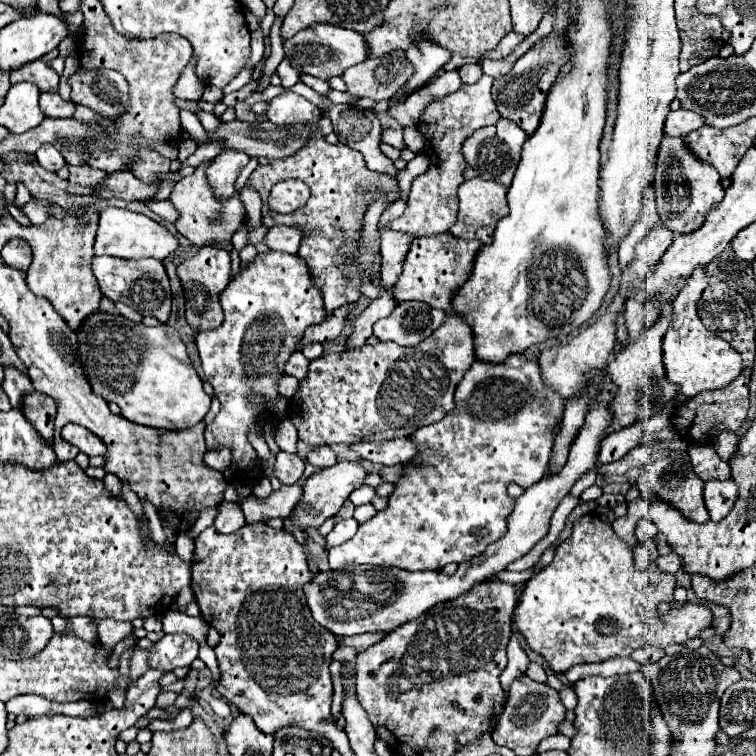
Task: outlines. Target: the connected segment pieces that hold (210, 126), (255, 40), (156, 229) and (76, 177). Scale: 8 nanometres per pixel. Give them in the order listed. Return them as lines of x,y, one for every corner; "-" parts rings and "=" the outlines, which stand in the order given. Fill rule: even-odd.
194,111
198,115
198,119
202,119
202,125
206,131
214,131
218,125
220,125
220,117
212,115
212,113
206,113
206,111
=
258,29
256,33
252,33
252,55
250,55
250,59
248,59
246,65
256,67
258,61
262,59
262,53
264,53
264,39
262,39
262,33
=
108,207
100,213
98,235
94,243
96,255
112,255
112,257
124,257
124,259
142,259
142,257
164,259
172,251
176,251
176,247
178,247
178,239
164,225
152,221
146,215
140,215
128,209
116,209
116,207
=
68,165
70,169
70,183
78,183
78,185
98,185
100,181
108,179
110,173
100,171
100,169
92,169
88,171
88,165

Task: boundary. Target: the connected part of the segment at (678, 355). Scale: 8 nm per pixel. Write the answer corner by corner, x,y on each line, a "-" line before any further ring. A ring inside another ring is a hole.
708,265
696,267
696,271
688,277
688,283
680,289
678,297
672,303
674,317
672,317
672,323
662,341
666,379
672,383
678,383
682,387
680,393
688,395
688,397
694,397
708,389
726,387
728,383
732,383
732,379
736,379
736,375
742,373
740,353
732,345
724,343
724,339
720,339
718,335
712,335
712,331
708,331
702,325
702,321
696,313
696,303
698,303
702,291
708,287
708,283
710,283

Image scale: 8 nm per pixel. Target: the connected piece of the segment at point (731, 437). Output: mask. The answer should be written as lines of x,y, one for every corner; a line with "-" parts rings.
722,431
722,433
720,433
714,441
718,443
718,455
720,455
724,461
728,461
728,459
732,457
732,453
736,451
740,437
738,437
738,433
732,433
732,431

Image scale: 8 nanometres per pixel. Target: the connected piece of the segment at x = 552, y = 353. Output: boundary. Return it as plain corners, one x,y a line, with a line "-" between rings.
616,293
614,299
610,301
610,305
606,307
606,313
602,313
592,325
588,325
584,331
580,331
578,335
556,343
550,349
544,349
540,353
540,369
542,369
542,377
548,385
552,385
564,399
570,399
570,395
576,395
578,389
584,383
584,373
588,369
598,369
604,367
608,363
608,357
614,351
614,343
616,343
616,319
620,315
620,311
624,309
626,297

